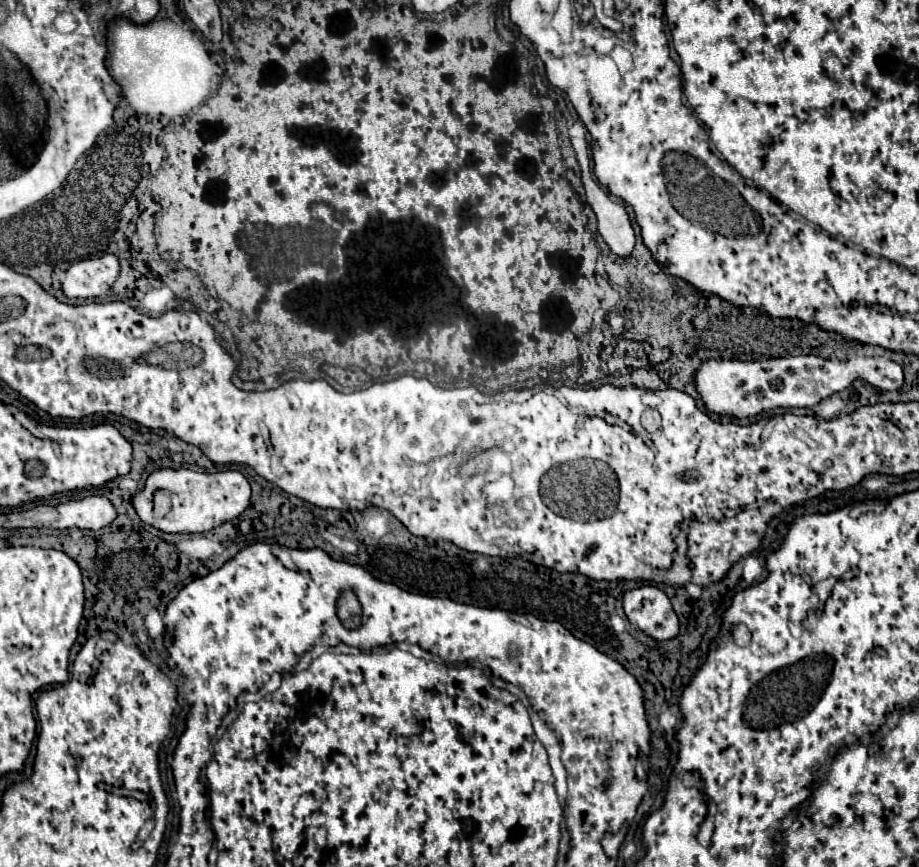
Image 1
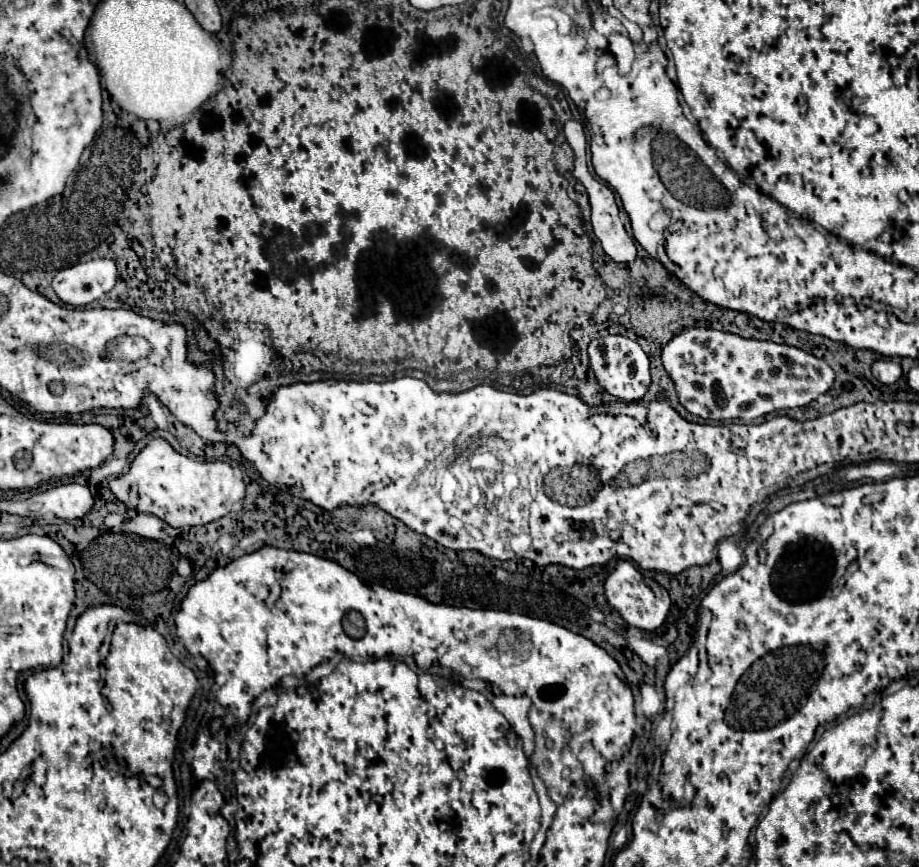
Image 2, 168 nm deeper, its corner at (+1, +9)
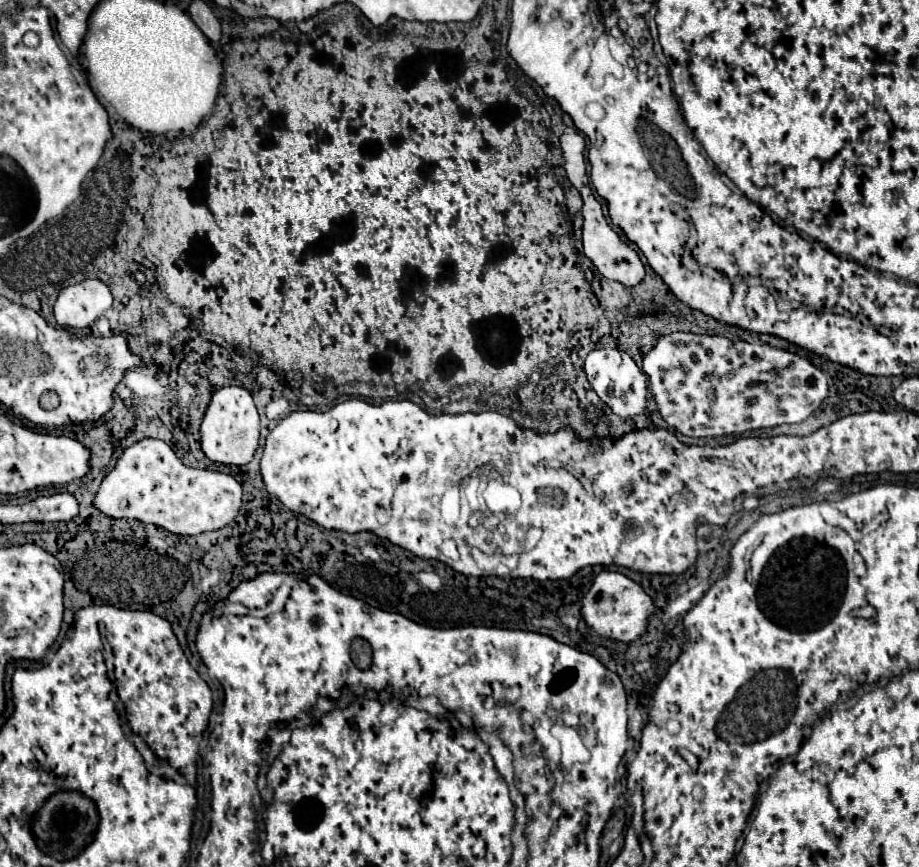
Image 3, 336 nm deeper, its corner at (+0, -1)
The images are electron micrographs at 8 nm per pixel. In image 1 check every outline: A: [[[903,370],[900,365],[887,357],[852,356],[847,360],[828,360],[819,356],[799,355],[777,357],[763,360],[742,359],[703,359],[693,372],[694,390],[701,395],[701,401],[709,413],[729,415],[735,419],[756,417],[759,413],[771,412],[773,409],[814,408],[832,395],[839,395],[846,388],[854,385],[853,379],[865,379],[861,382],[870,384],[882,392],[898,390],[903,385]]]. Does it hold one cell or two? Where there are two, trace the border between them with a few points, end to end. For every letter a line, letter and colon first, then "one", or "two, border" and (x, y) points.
A: one

